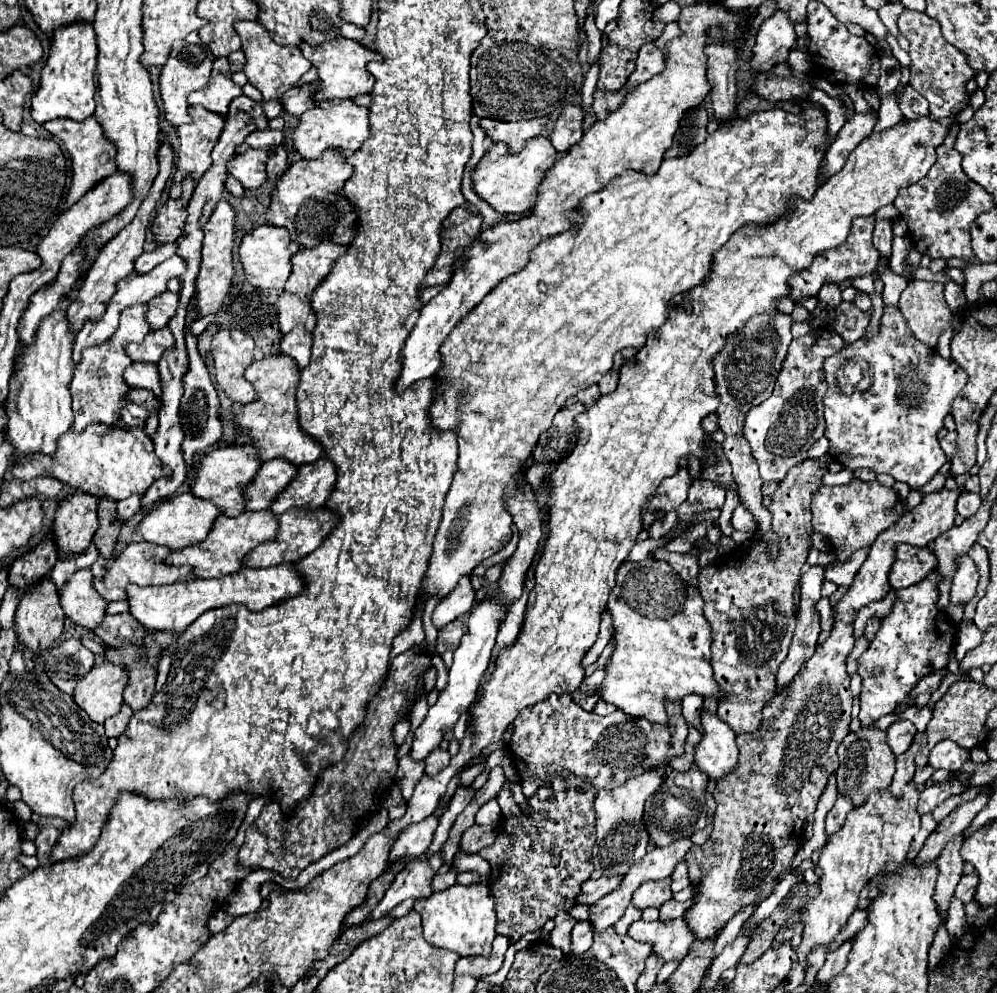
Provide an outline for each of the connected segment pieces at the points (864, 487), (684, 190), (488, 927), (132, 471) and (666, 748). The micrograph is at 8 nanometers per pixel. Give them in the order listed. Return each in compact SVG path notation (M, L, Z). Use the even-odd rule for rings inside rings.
M853 479L849 485L821 487L813 495L811 511L813 511L813 529L831 541L831 549L833 553L837 553L839 561L847 561L853 555L853 551L869 547L881 531L899 521L899 517L905 513L905 503L903 499L897 497L893 489L883 487L877 481L865 483Z
M793 101L795 105L801 107L801 113L789 113L785 109L771 109L771 111L759 111L755 115L751 115L751 119L739 119L733 117L729 123L721 123L719 129L711 135L707 135L707 139L697 145L691 153L683 155L683 157L675 157L675 159L665 159L659 167L657 173L653 175L643 175L639 171L625 171L623 175L615 177L609 187L603 187L603 191L591 193L583 199L581 209L569 211L567 217L571 221L571 229L565 233L559 233L555 237L543 239L529 255L529 263L523 267L523 271L503 279L453 331L451 335L443 341L441 345L441 367L439 373L435 375L435 399L429 407L429 419L431 425L437 431L453 431L457 435L459 441L459 459L457 459L457 471L453 475L453 483L451 489L447 493L445 505L443 505L443 521L439 525L439 531L435 535L435 543L433 543L433 553L431 553L431 561L429 567L425 571L419 595L415 599L415 607L421 603L421 599L431 599L431 597L439 597L445 599L447 595L451 595L451 591L455 589L457 581L461 579L461 575L471 575L471 571L487 557L495 555L497 551L501 551L509 541L511 541L511 515L505 511L503 507L503 491L505 487L513 481L513 477L517 475L517 471L521 469L521 463L531 455L533 447L537 445L537 439L541 433L545 433L551 427L551 421L555 417L555 413L565 405L565 401L573 395L577 395L579 391L583 391L585 387L591 387L595 383L599 383L599 379L611 369L613 363L613 355L625 347L643 347L643 343L647 341L647 335L655 329L659 329L667 317L669 317L669 301L679 295L689 291L691 287L703 283L711 271L711 257L715 251L719 251L719 247L723 247L729 237L741 229L745 223L757 223L757 225L767 225L773 223L775 219L779 219L781 215L785 215L791 207L789 207L789 199L791 195L799 195L803 199L811 199L815 195L815 191L819 189L819 175L821 175L821 163L825 159L825 151L829 147L829 135L827 135L827 117L825 117L825 109L823 105L815 103L815 101ZM539 283L547 283L547 291L541 293L539 291Z
M455 883L443 891L435 891L427 899L419 899L413 907L421 915L423 933L431 945L449 949L461 957L467 955L487 957L491 953L497 917L493 907L493 895L485 883L473 883L473 885Z
M95 423L95 427L87 427L87 431L75 435L75 431L67 431L63 439L59 439L55 455L31 455L31 459L23 459L23 463L15 463L11 467L11 475L23 481L35 479L39 475L51 475L61 483L67 483L73 489L95 497L111 497L113 501L127 499L133 493L145 493L149 485L163 477L167 469L159 463L153 441L139 427L107 427Z
M569 693L549 695L515 719L511 739L505 747L513 755L525 797L531 797L553 775L567 773L587 777L597 789L611 791L657 763L667 765L673 757L683 755L687 723L681 715L681 705L669 703L667 715L671 715L671 727L659 727L659 723L649 723L647 719L631 719L631 715L619 709L607 717L599 717L583 711L573 703Z

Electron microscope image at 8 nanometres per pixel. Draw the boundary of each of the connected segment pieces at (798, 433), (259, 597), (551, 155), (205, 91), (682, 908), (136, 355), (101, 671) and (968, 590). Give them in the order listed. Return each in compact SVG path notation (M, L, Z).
M821 327L813 333L793 339L787 359L777 377L773 395L753 407L743 423L743 437L751 447L751 455L759 465L761 479L779 483L791 467L807 459L807 449L825 433L823 395L827 389L823 375L823 361L843 347L843 339L833 331Z
M285 563L269 569L243 569L235 575L225 575L219 579L187 579L181 583L161 585L161 587L139 587L127 585L129 613L147 629L165 629L183 633L199 615L209 609L243 603L251 611L263 611L287 597L295 597L303 591L303 579L297 575L293 563Z
M533 137L527 141L527 145L511 155L505 143L491 145L481 161L473 167L473 191L489 203L497 213L523 213L529 209L531 203L537 199L537 187L543 181L547 169L555 163L557 151L553 149L551 141L545 137Z
M219 57L213 61L211 77L207 87L193 91L187 99L189 105L203 105L207 111L213 111L217 115L225 115L229 109L229 103L241 95L241 87L231 81L229 63L225 57Z
M673 899L667 901L659 909L660 921L669 921L669 919L681 917L681 915L687 911L687 907L691 907L691 903L693 903L693 899L685 901L685 903L677 903L677 901L673 901Z
M167 327L163 331L151 329L147 339L143 339L143 343L127 343L125 351L127 351L127 355L131 355L133 361L157 363L161 359L161 353L165 349L171 349L173 343L175 343L173 335L171 335L171 331Z
M111 663L93 665L75 685L73 699L95 723L103 723L121 709L125 683L127 671L123 667Z
M961 555L957 559L957 571L953 575L953 585L951 585L951 603L969 603L975 595L979 581L977 565L969 555Z

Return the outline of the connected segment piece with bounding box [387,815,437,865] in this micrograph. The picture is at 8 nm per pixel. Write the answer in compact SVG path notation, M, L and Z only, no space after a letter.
M431 815L425 821L419 821L411 827L405 827L399 835L399 839L391 845L391 855L387 859L387 865L397 863L399 859L403 859L403 863L409 861L409 857L419 857L427 851L427 847L431 845L433 833L437 827L437 817Z

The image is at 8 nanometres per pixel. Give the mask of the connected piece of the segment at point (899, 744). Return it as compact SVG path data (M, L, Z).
M897 721L887 729L887 743L895 755L901 755L909 749L913 735L915 735L915 725L911 721Z

